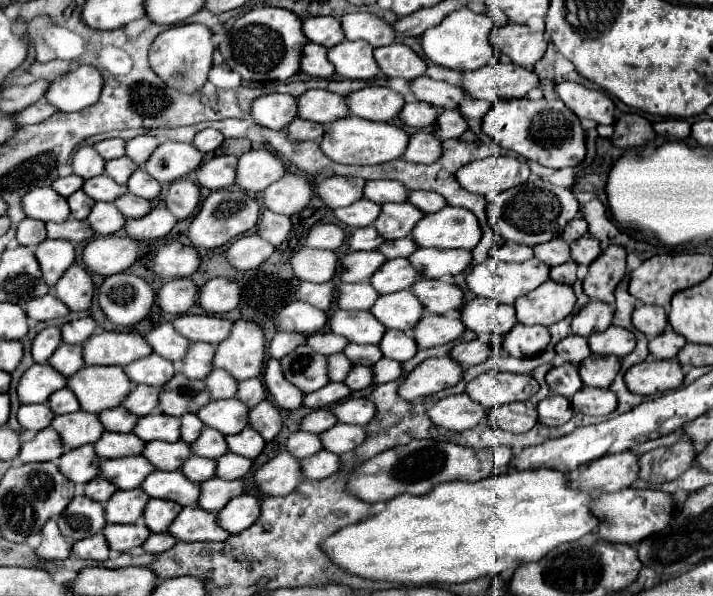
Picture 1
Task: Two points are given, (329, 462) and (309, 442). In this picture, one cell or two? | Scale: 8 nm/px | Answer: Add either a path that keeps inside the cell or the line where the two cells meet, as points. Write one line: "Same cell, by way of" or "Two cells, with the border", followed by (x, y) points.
Two cells, with the border (300, 460), (306, 459), (307, 457), (311, 457), (311, 455), (316, 455), (317, 453), (319, 453), (319, 451), (322, 451), (323, 449)

